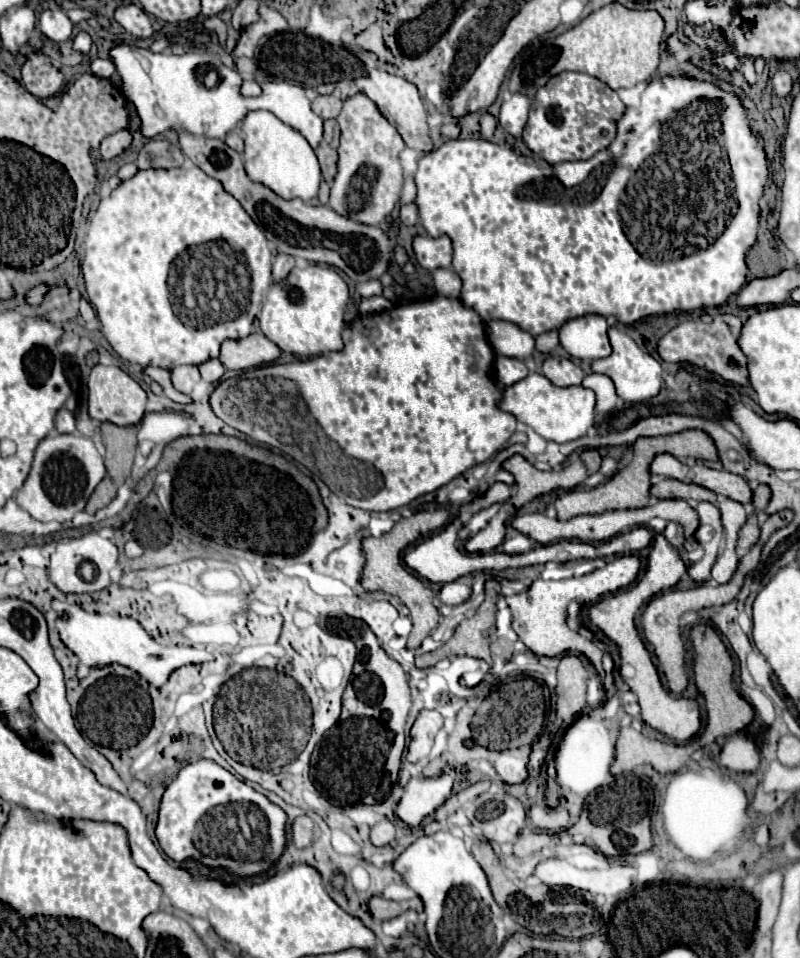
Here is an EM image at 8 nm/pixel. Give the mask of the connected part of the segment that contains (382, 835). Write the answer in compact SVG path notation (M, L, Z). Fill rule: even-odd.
M388 819L378 821L378 823L374 825L372 833L370 833L370 839L372 839L372 843L374 843L374 845L378 845L378 847L392 843L392 839L394 839L394 829L392 829L392 823L390 823Z

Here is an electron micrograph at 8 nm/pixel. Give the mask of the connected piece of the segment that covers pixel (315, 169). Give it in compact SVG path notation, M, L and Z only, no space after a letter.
M250 111L240 129L244 133L244 169L252 181L270 187L278 197L288 201L294 197L302 201L316 199L322 173L318 157L304 135L282 123L270 111Z

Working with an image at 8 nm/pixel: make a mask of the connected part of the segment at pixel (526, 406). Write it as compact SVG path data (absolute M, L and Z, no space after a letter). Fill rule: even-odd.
M528 373L526 379L502 389L498 407L512 413L518 421L534 429L540 437L556 443L568 443L584 437L594 423L594 391L584 387L558 387L550 383L542 373Z

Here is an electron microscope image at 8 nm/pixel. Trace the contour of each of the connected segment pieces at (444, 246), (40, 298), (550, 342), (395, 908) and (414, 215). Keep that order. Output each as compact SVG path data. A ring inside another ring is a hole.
M416 237L414 251L418 263L430 271L452 265L452 243L448 237Z
M40 283L40 285L32 287L32 289L26 293L26 297L24 297L26 305L30 305L30 307L38 309L38 307L44 303L44 297L48 295L48 291L50 291L50 289L52 289L52 287L50 287L50 285L46 285L46 283Z
M548 331L548 333L536 335L534 341L536 341L536 351L540 351L540 353L550 353L550 349L558 345L558 333L556 333L556 331Z
M372 897L372 899L370 899L370 913L372 913L372 917L376 917L376 919L380 919L380 921L398 917L402 911L404 911L404 905L402 905L402 903L388 901L388 899L384 899L384 897Z
M408 203L408 205L400 207L400 221L404 225L414 225L418 221L418 211L416 211L414 203Z

